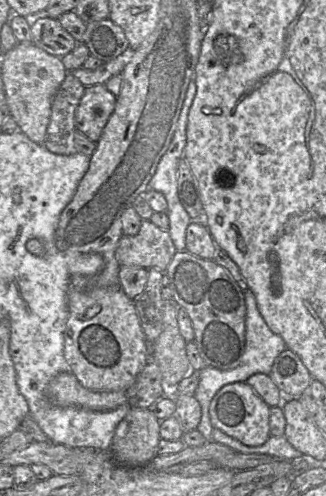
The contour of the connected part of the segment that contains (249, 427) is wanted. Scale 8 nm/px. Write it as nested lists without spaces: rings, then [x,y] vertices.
[[[235,382],[223,386],[214,396],[209,407],[212,425],[247,446],[261,446],[271,436],[271,407],[247,382]]]

